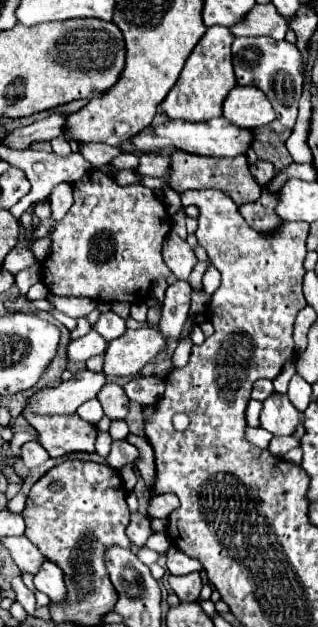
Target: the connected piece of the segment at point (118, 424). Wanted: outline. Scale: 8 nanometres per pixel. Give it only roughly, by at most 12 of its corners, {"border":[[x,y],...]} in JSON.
{"border":[[112,421],[112,439],[126,439],[128,425],[126,421]]}

